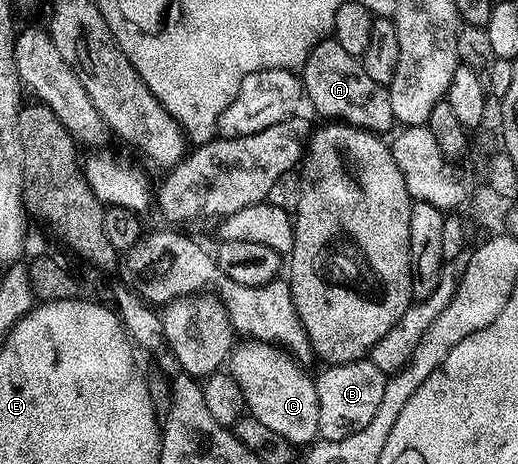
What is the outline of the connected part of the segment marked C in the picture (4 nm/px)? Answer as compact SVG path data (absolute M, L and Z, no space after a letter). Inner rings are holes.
M260 347L264 349L235 348L228 358L228 372L240 383L240 391L244 391L244 399L249 416L255 417L264 427L284 435L292 445L306 447L318 437L320 423L320 403L314 386L315 378L309 377L296 362L291 354L282 347Z

